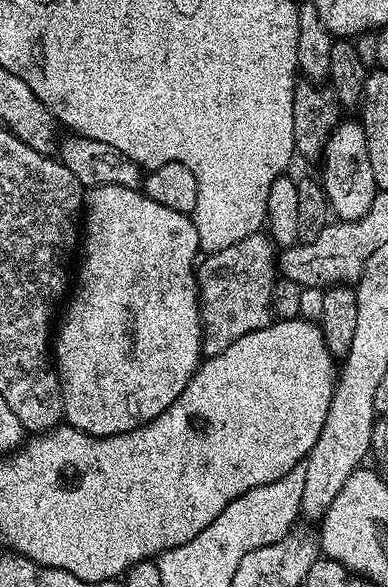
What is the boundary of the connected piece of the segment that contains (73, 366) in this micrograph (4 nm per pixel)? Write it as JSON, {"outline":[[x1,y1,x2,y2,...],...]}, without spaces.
{"outline":[[97,186,85,192,85,219,81,224,81,248,83,244,83,265,79,268,79,285,75,288,76,300,67,308,57,324,53,336,53,363,59,373,59,385,63,391,63,420,68,425,91,436,112,436,133,430,147,424,157,414,165,411,185,390,185,386,199,369,203,356,203,318,199,303,199,282,197,279,197,257,200,255,199,235,194,219,186,212,169,210,161,202,153,202,139,188,125,186]]}

